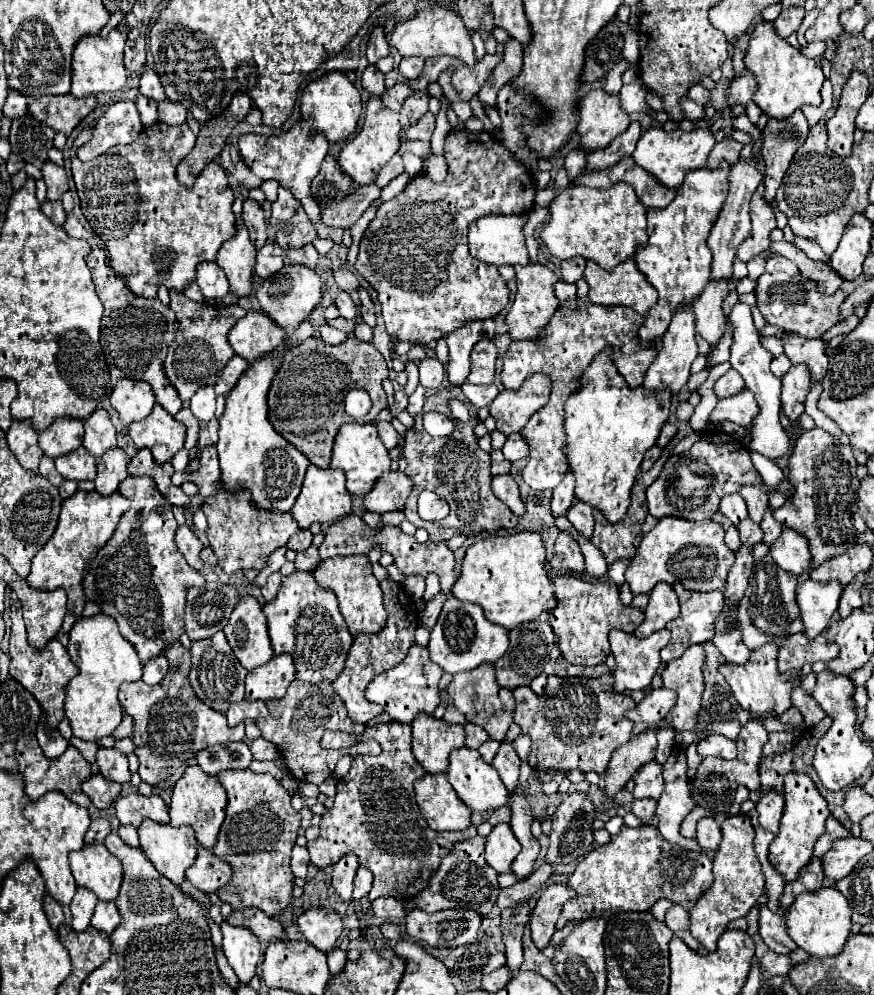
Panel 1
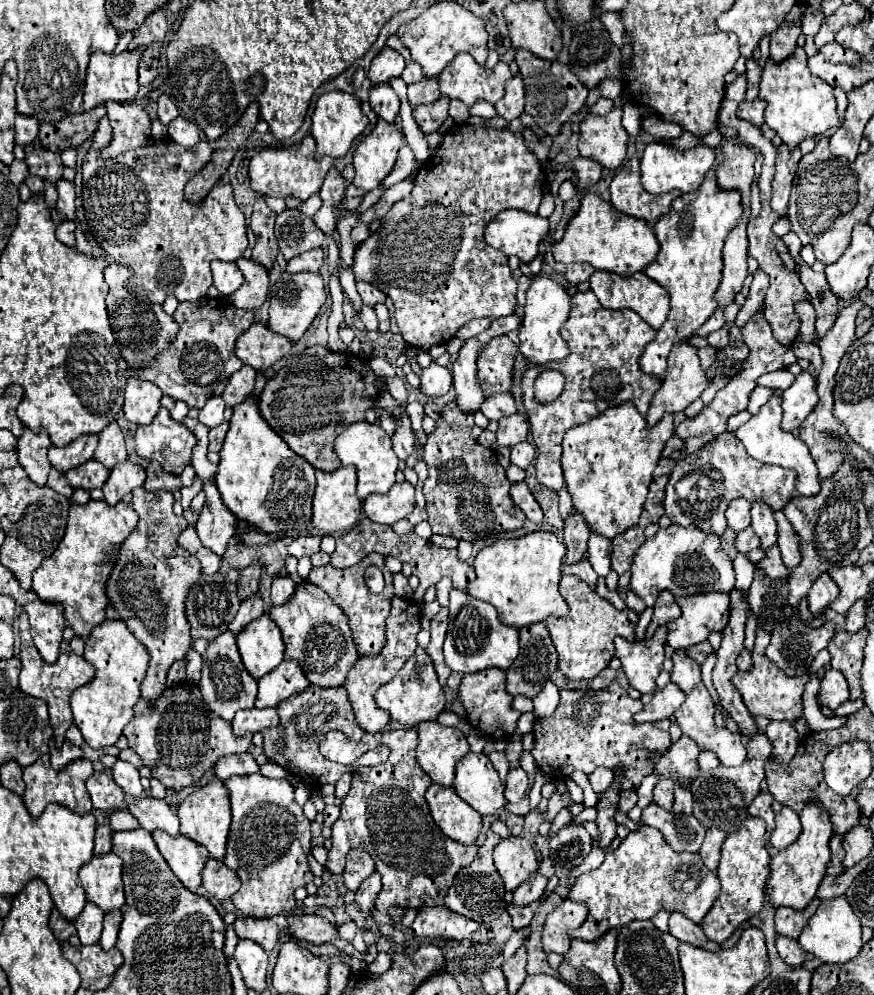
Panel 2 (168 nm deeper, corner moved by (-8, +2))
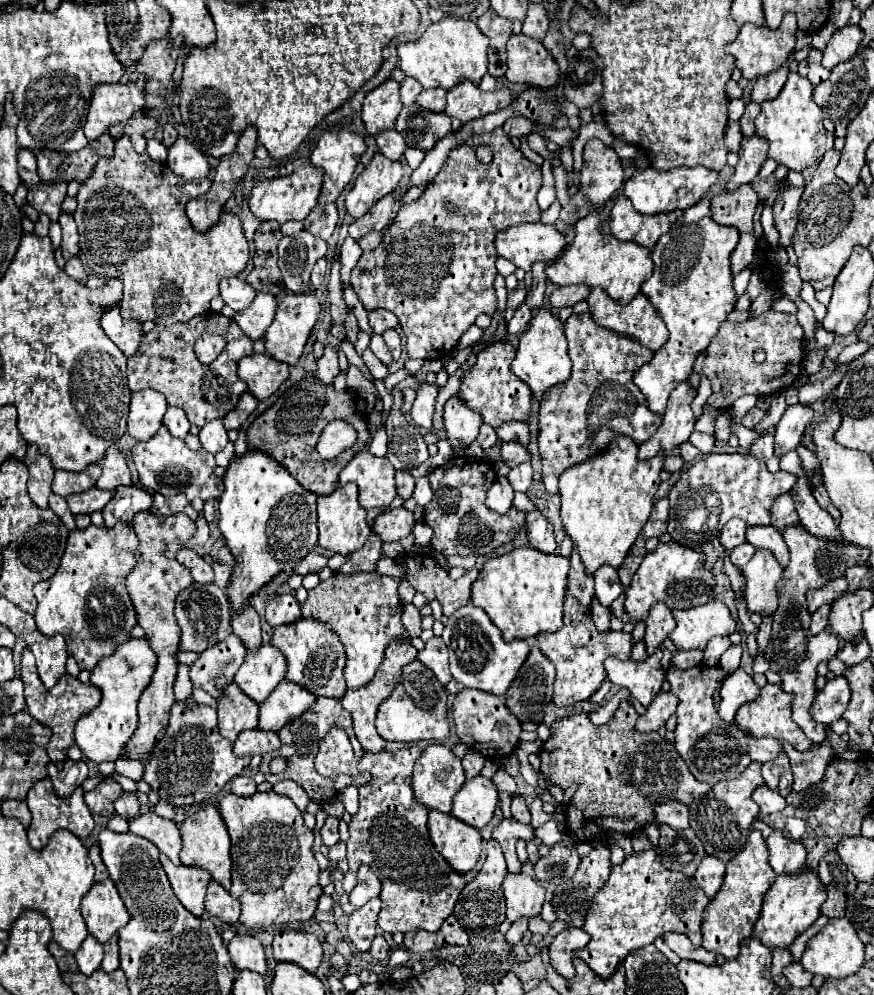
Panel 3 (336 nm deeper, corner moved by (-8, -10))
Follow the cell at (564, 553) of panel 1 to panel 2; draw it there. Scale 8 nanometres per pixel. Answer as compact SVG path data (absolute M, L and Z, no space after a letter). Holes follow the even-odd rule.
M580 561L580 563L576 563L576 565L564 565L562 571L564 571L564 573L574 573L574 575L578 575L582 581L586 581L586 583L596 591L598 575L596 575L594 569L588 565L588 561Z

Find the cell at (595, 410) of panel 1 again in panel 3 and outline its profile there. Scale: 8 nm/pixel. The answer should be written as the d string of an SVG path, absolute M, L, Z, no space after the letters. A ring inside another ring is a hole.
M616 435L616 439L612 439L604 451L568 467L560 475L562 523L578 547L578 553L590 575L600 565L622 565L628 549L634 545L644 523L648 521L650 509L654 505L654 493L660 485L658 475L662 467L662 453L640 461L638 445L626 435Z

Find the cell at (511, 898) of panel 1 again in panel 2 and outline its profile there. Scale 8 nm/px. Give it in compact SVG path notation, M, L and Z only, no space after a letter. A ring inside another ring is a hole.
M508 905L508 913L512 917L512 923L514 923L514 929L524 929L530 925L532 921L532 909L530 907L522 907L522 909L516 909L514 905Z

